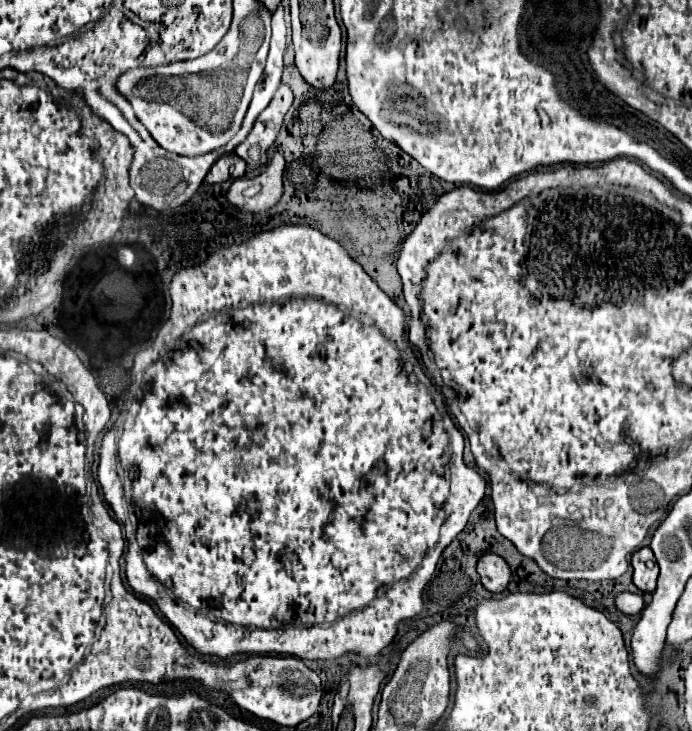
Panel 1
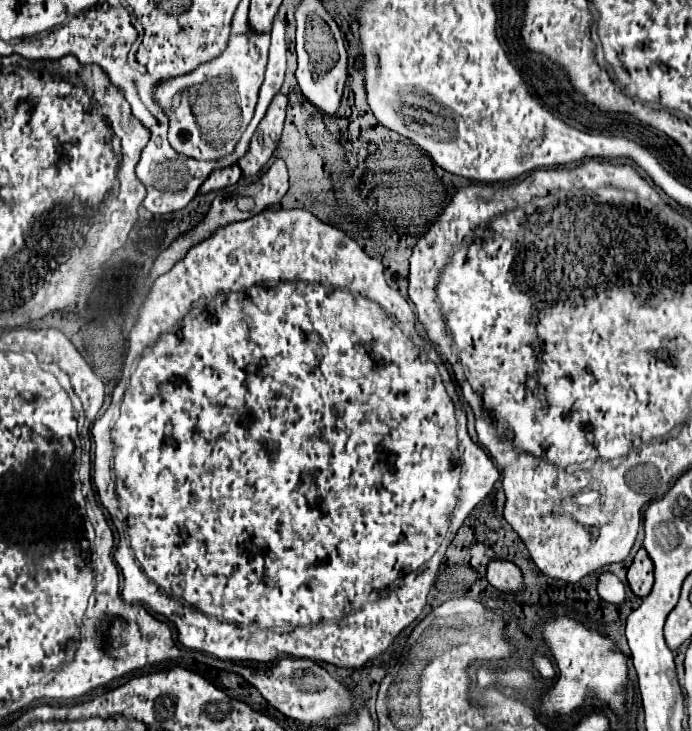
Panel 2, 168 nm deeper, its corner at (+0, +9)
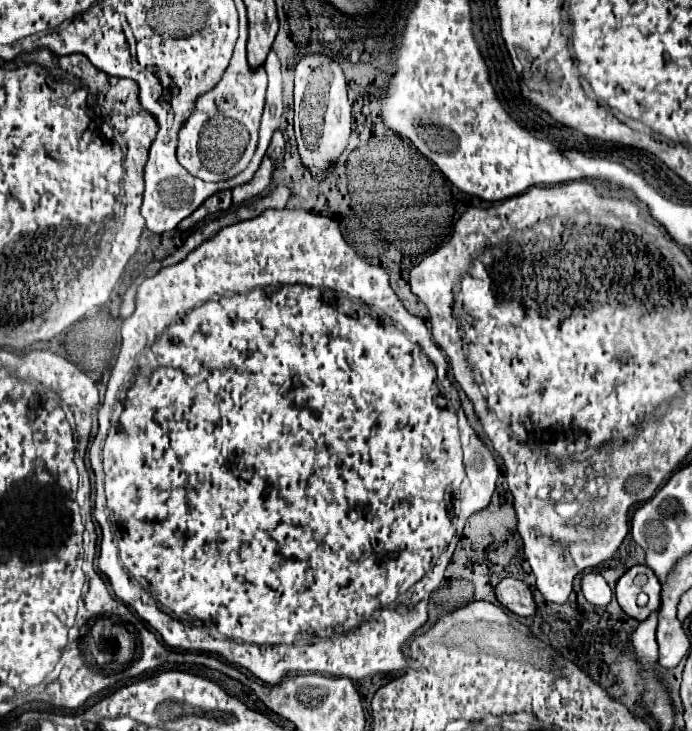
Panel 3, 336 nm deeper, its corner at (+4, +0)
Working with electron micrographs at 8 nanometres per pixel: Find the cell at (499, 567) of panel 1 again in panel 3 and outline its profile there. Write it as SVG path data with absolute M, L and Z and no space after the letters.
M504 578L496 586L496 598L504 608L514 612L516 616L534 616L536 614L536 604L534 604L532 592L522 580Z

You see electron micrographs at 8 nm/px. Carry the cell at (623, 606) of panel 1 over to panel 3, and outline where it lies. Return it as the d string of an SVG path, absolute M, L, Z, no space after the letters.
M588 572L582 576L580 580L580 586L582 586L582 594L584 598L594 604L594 606L606 606L610 604L612 600L612 590L610 586L606 584L606 580L602 578L602 574L598 572Z

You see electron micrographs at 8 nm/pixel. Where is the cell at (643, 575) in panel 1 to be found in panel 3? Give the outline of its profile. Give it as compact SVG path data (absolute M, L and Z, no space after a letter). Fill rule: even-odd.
M644 564L632 566L616 582L616 600L626 616L638 622L646 620L652 612L660 608L660 582L656 580L656 574ZM640 592L646 592L650 596L650 604L646 608L638 608L636 604L636 596Z

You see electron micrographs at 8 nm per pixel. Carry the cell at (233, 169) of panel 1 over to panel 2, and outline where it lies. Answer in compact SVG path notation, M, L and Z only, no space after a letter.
M236 163L234 165L228 165L228 167L222 167L222 169L216 169L202 183L200 193L208 193L208 191L214 191L214 189L222 189L222 187L234 185L240 179L240 175L242 175L242 171L240 171L240 167Z

